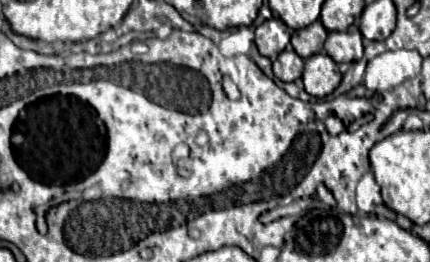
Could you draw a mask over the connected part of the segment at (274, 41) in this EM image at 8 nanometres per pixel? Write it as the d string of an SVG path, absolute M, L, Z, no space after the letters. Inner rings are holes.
M274 17L256 27L256 47L260 55L274 61L288 43L290 43L290 29L284 25L284 21Z

